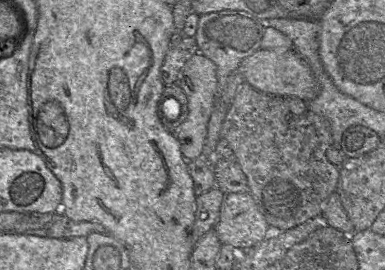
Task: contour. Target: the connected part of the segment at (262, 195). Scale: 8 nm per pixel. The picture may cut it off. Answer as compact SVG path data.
M243 82L228 108L220 138L231 146L234 159L247 177L248 192L269 227L285 231L307 221L321 222L324 204L336 191L340 175L339 167L332 165L326 157L326 151L333 147L331 127L326 118L309 110L303 115L294 115L285 98L262 93Z

